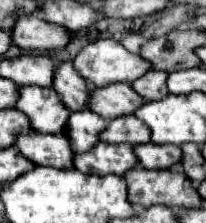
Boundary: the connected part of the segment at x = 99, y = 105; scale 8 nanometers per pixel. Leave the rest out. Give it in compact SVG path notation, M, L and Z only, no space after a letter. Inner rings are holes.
M113 83L107 87L91 89L85 107L109 121L117 115L121 117L125 113L133 113L133 109L137 109L141 103L143 99L137 97L137 93L133 93L127 83Z

